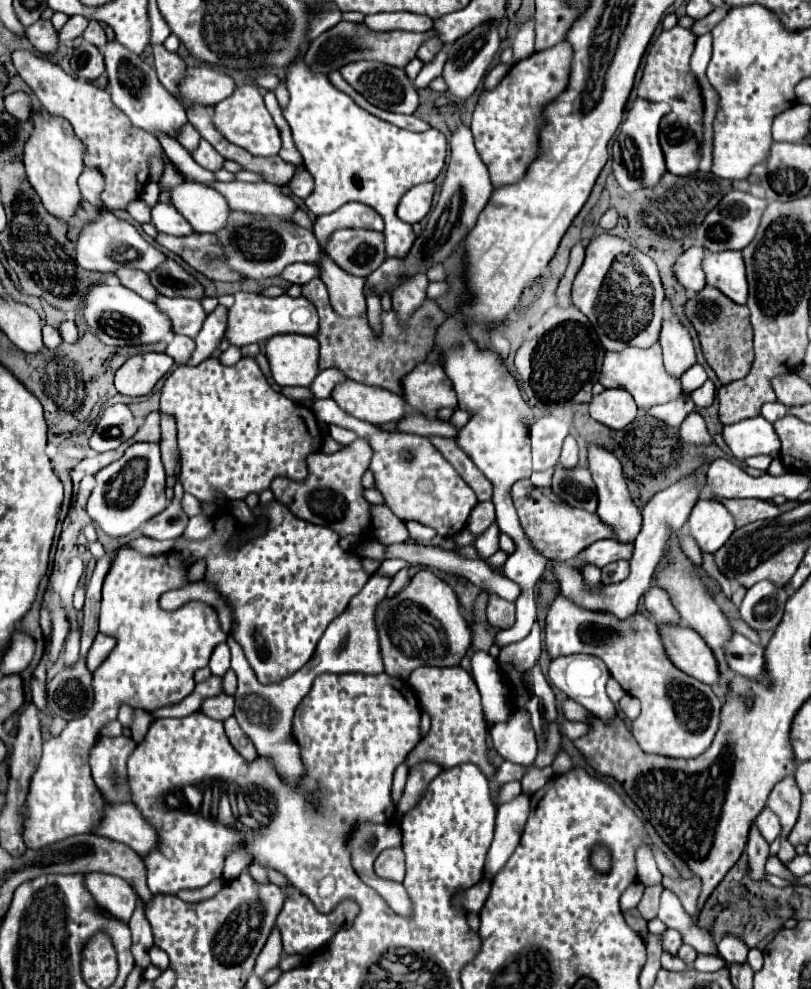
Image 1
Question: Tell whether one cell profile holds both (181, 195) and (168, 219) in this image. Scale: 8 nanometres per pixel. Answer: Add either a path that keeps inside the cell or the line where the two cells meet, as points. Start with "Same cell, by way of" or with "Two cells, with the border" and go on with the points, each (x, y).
Two cells, with the border (171, 203), (173, 209), (178, 210), (178, 212), (184, 218), (186, 218), (188, 222), (190, 222), (191, 229), (193, 229), (195, 233)

